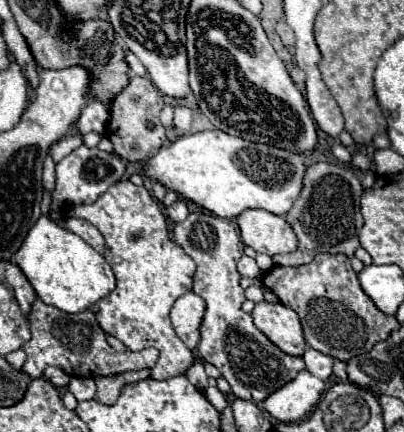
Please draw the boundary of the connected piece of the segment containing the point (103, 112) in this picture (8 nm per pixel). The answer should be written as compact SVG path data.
M91 99L89 105L83 109L81 117L77 119L75 127L81 135L85 133L105 133L107 129L107 121L109 121L109 109L103 101L97 101L97 99Z

